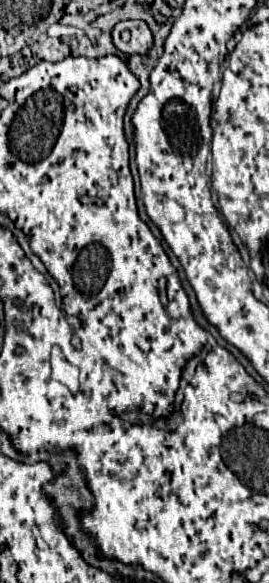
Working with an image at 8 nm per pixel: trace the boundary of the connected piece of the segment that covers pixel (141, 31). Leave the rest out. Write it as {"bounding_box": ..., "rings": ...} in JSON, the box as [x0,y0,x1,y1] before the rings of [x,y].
{"bounding_box":[112,21,152,55],"rings":[[[120,21],[112,29],[112,43],[122,53],[146,55],[152,47],[152,31],[144,21]]]}

